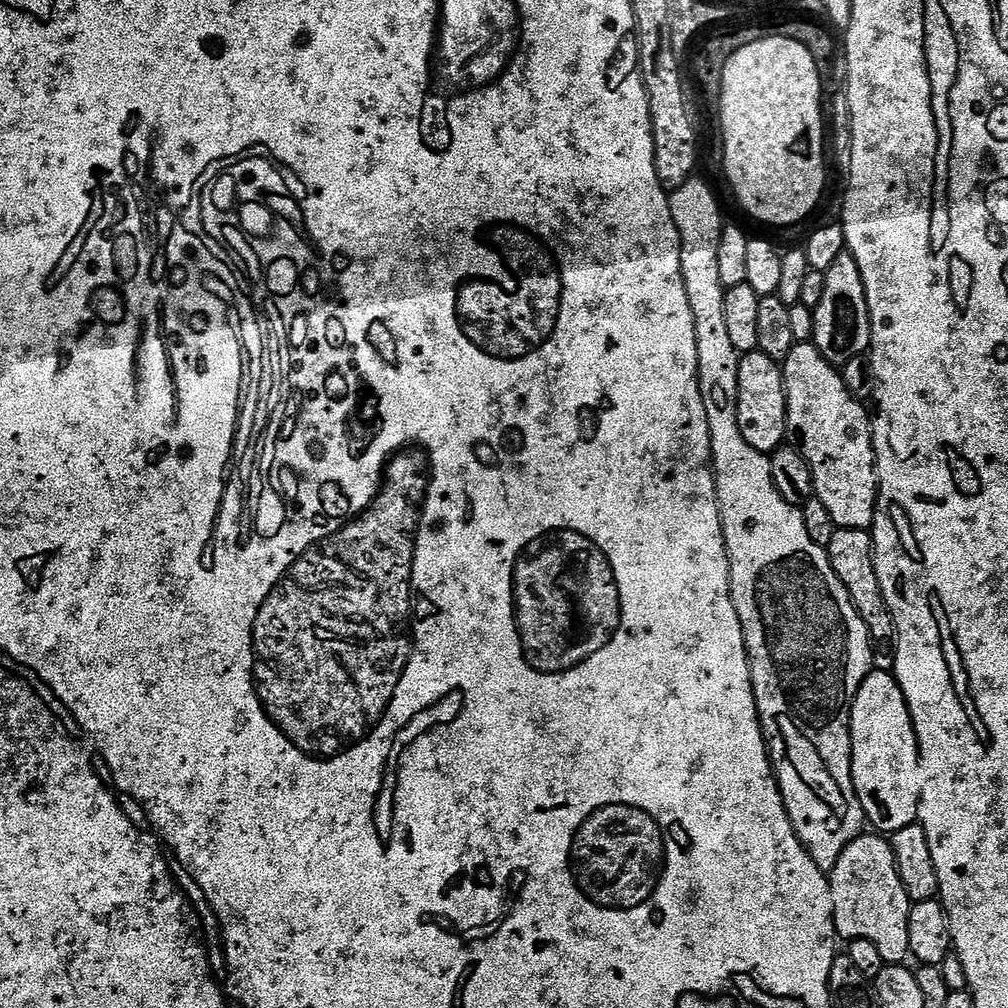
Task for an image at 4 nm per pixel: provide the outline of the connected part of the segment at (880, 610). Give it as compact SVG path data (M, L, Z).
M841 528L833 531L826 545L828 561L832 573L840 579L847 599L856 607L857 614L863 618L868 627L868 635L873 641L879 642L893 635L892 617L880 595L880 583L872 565L872 537L863 528Z

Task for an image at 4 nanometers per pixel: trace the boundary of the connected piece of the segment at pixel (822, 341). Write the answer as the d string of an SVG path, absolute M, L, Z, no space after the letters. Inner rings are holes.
M842 251L833 264L824 272L821 300L816 304L812 316L811 343L822 354L822 358L833 366L841 366L847 360L869 351L872 346L872 327L868 317L868 303L864 293L862 274L854 262L852 253Z

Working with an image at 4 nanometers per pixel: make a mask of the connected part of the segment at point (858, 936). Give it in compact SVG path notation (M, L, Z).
M861 834L856 836L851 841L849 841L848 845L844 847L842 850L840 857L838 858L836 864L832 869L830 869L830 883L832 885L832 894L835 897L834 900L834 919L836 921L836 930L837 933L841 937L845 936L845 941L851 942L854 940L865 940L866 942L874 942L874 946L878 946L878 954L882 954L882 958L889 965L896 966L901 963L900 960L903 956L907 957L909 955L908 950L908 915L910 914L910 910L913 906L913 901L908 899L908 895L906 894L906 890L902 886L902 882L900 881L900 875L896 870L896 859L892 854L892 846L891 843L883 835L880 834L871 834L872 836L868 836L869 834Z

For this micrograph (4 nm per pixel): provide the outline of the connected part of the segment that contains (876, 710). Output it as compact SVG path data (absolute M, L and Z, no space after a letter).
M869 671L850 700L848 733L852 736L852 790L864 812L864 819L877 833L891 834L917 823L920 814L920 786L922 769L920 748L916 745L916 731L900 683L891 671Z

